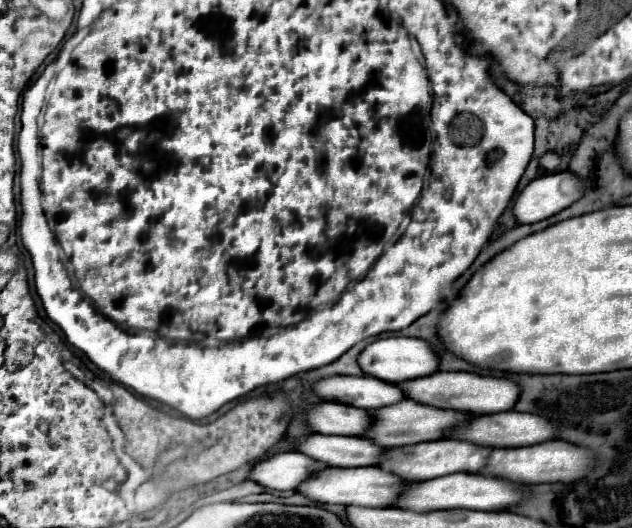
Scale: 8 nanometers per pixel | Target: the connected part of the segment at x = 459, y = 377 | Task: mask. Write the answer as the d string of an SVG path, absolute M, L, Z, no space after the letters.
M436 372L428 378L416 378L412 382L400 384L406 392L406 398L412 398L422 404L450 410L466 410L472 414L494 414L492 408L512 408L520 396L520 386L508 378L478 376L472 372Z

